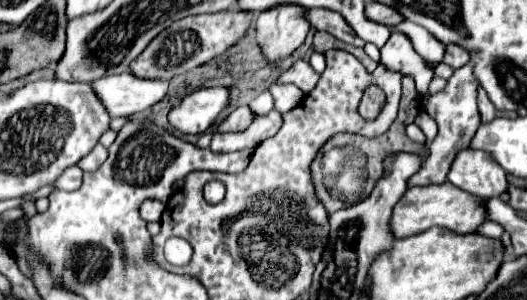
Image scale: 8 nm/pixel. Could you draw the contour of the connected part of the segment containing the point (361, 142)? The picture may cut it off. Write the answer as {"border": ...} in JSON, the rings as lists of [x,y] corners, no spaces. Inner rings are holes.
{"border":[[[404,76],[398,118],[394,120],[394,124],[390,126],[390,130],[386,134],[376,136],[376,138],[364,138],[360,134],[336,134],[328,140],[328,144],[320,150],[320,154],[314,158],[314,162],[310,166],[316,196],[328,212],[336,212],[340,208],[348,208],[350,204],[356,204],[358,200],[364,200],[364,196],[370,194],[370,190],[374,188],[378,178],[382,178],[382,160],[386,156],[390,156],[394,152],[428,152],[428,148],[424,144],[412,142],[404,132],[406,126],[414,122],[418,112],[420,112],[420,94],[416,92],[414,78]],[[354,184],[356,186],[360,184],[360,186],[354,188]]]}

